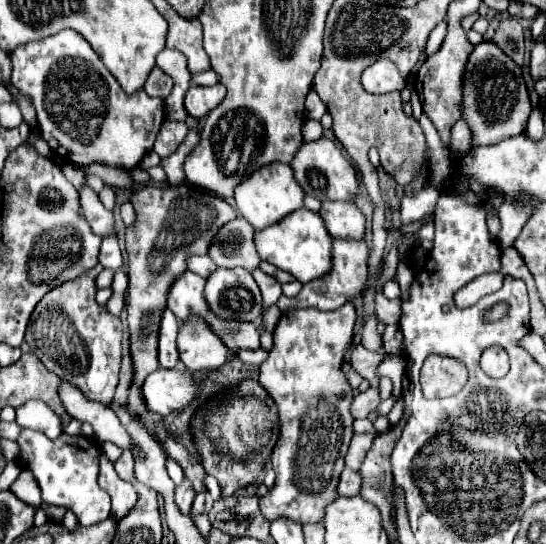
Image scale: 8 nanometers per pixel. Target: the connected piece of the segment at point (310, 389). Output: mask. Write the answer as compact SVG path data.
M347 303L335 311L319 311L311 307L291 309L281 315L273 331L275 347L271 349L269 357L261 363L261 371L259 371L259 383L275 399L279 407L279 419L281 419L281 435L271 455L271 463L277 473L277 479L273 489L269 489L267 495L259 497L259 509L267 521L285 515L301 525L317 523L323 519L325 505L337 497L335 493L337 481L341 471L345 469L343 459L349 441L353 437L353 429L351 429L353 417L349 413L353 391L345 375L341 373L343 357L353 341L353 325L355 325L355 307Z

